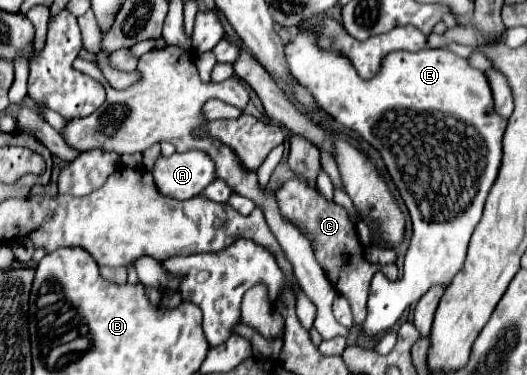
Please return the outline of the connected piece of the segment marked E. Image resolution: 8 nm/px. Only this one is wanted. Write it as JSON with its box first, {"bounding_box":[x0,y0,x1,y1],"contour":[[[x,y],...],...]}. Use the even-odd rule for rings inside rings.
{"bounding_box":[286,32,508,340],"contour":[[[304,32],[288,42],[286,60],[294,78],[314,92],[318,104],[340,126],[358,132],[370,146],[380,152],[412,218],[414,234],[404,258],[402,278],[390,281],[378,271],[371,280],[368,316],[360,326],[360,334],[366,340],[376,340],[380,334],[388,332],[400,320],[404,310],[422,298],[434,284],[448,286],[450,280],[460,272],[470,236],[480,222],[486,196],[498,176],[502,162],[502,136],[508,122],[494,110],[486,74],[472,68],[466,58],[456,56],[448,48],[390,52],[390,56],[382,60],[378,74],[372,80],[362,80],[354,72],[350,60],[336,52],[320,50],[314,36]]]}

